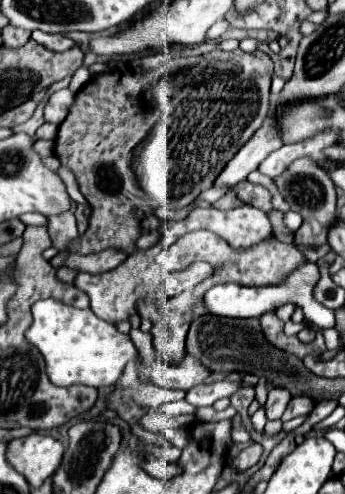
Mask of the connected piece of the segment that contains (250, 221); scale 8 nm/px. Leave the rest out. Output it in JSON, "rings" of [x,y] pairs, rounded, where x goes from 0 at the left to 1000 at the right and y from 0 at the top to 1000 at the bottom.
{"rings":[[[696,415],[672,427],[632,427],[632,423],[562,423],[539,443],[528,447],[504,447],[504,451],[475,451],[470,455],[470,480],[458,488],[464,500],[487,500],[499,496],[516,480],[551,472],[551,468],[568,468],[568,464],[597,464],[597,468],[614,468],[626,476],[638,476],[643,484],[655,484],[678,504],[719,504],[725,496],[736,492],[754,492],[765,488],[771,480],[788,476],[788,455],[783,455],[783,443],[765,427],[754,423],[736,423],[725,415]]]}

